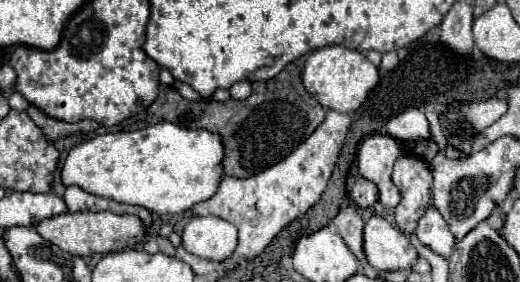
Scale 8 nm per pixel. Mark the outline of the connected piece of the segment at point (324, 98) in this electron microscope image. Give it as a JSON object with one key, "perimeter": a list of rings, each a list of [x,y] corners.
{"perimeter":[[[326,46],[314,50],[304,66],[302,74],[304,88],[326,108],[336,112],[354,112],[358,110],[368,92],[378,84],[378,68],[358,50],[344,46]]]}

